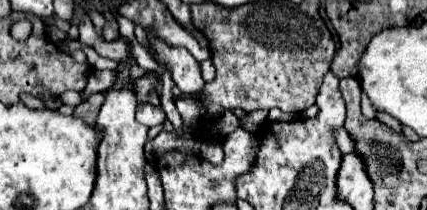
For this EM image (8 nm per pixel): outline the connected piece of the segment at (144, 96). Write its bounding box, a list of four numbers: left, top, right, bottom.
[135,71,161,107]

